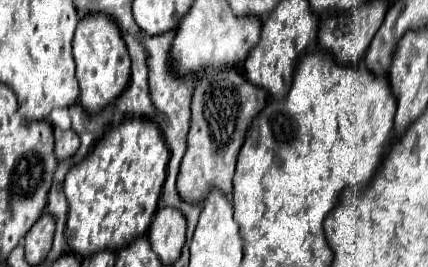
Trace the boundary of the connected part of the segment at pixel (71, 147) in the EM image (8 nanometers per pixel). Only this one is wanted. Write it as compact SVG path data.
M54 127L54 141L56 141L56 157L58 161L62 159L68 159L76 153L78 145L80 145L80 137L74 129L60 129L60 127Z

